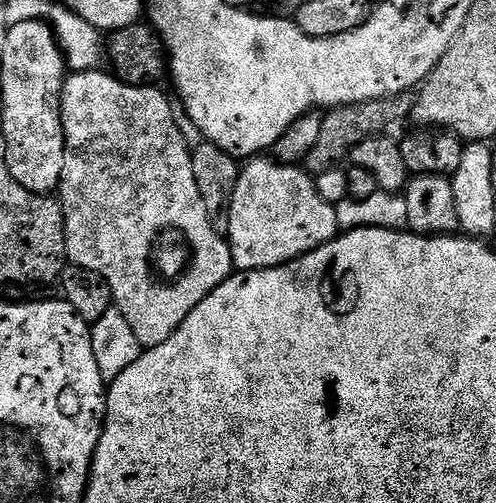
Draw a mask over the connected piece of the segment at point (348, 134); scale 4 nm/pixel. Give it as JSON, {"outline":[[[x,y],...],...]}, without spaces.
{"outline":[[[412,92],[394,93],[392,97],[380,97],[374,101],[364,101],[358,105],[339,105],[336,109],[328,110],[322,116],[323,131],[319,131],[319,139],[315,143],[311,155],[303,162],[304,168],[310,174],[316,175],[336,169],[342,164],[341,160],[348,158],[363,139],[379,137],[390,132],[392,125],[400,121],[409,121],[415,97]]]}

